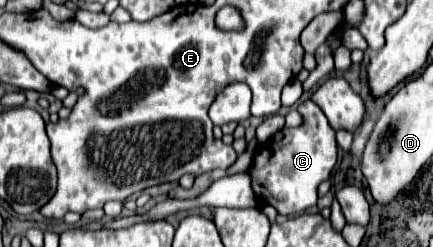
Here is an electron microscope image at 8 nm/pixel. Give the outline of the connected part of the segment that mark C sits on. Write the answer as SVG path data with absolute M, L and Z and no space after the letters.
M310 99L301 103L298 111L303 118L302 127L296 127L296 129L282 127L280 131L272 135L270 145L268 143L258 144L253 162L248 167L254 194L260 197L262 203L272 205L278 211L278 215L298 215L306 211L308 207L314 207L318 199L318 185L330 177L332 167L336 165L336 133L330 127L326 115Z

